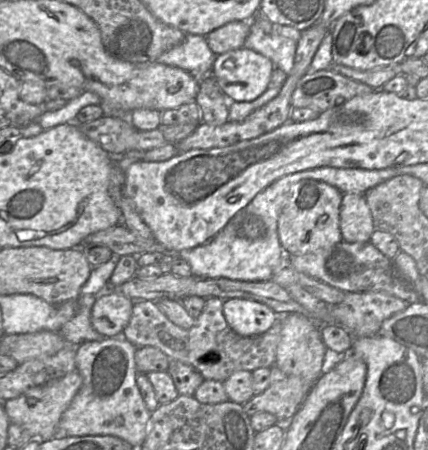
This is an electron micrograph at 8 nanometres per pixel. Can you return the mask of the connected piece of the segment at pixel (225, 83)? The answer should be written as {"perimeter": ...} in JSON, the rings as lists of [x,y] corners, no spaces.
{"perimeter":[[[242,47],[218,55],[211,75],[228,101],[250,102],[269,88],[274,68],[269,58]]]}

